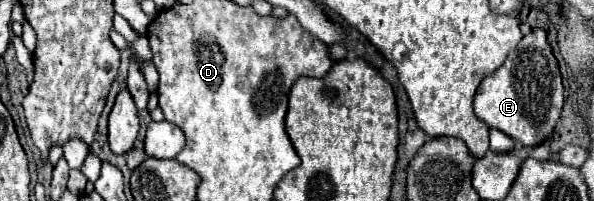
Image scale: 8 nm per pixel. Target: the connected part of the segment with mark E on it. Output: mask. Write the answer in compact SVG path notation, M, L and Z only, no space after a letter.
M533 28L495 72L483 76L483 82L475 92L473 108L477 118L481 118L489 128L505 132L523 146L535 146L553 130L561 116L563 100L565 88L553 48L547 42L547 32L543 28Z

